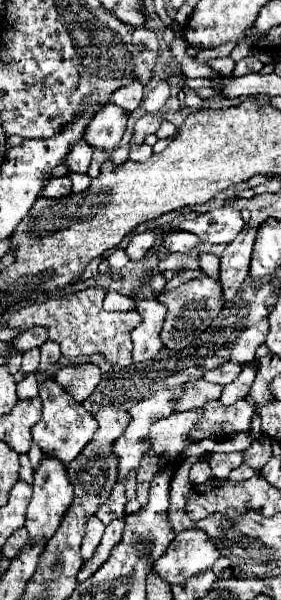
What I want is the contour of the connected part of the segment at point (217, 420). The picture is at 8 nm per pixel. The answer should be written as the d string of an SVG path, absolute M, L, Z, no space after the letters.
M208 401L208 405L204 405L204 417L198 421L192 433L192 441L199 442L212 435L246 433L252 415L254 409L248 405L248 401L236 401L230 407L220 405L220 401Z

